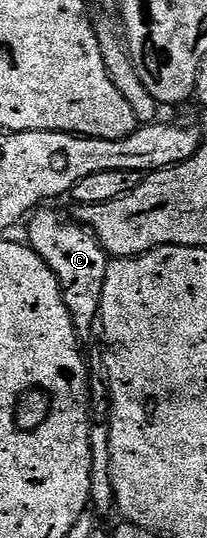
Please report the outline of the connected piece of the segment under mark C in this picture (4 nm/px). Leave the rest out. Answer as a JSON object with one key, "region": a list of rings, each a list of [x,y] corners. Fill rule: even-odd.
{"region":[[[42,206],[28,217],[29,237],[27,243],[55,274],[65,299],[67,310],[77,328],[78,337],[89,336],[98,327],[101,318],[103,282],[107,282],[110,255],[97,241],[97,236],[84,224],[69,220],[53,206]]]}

